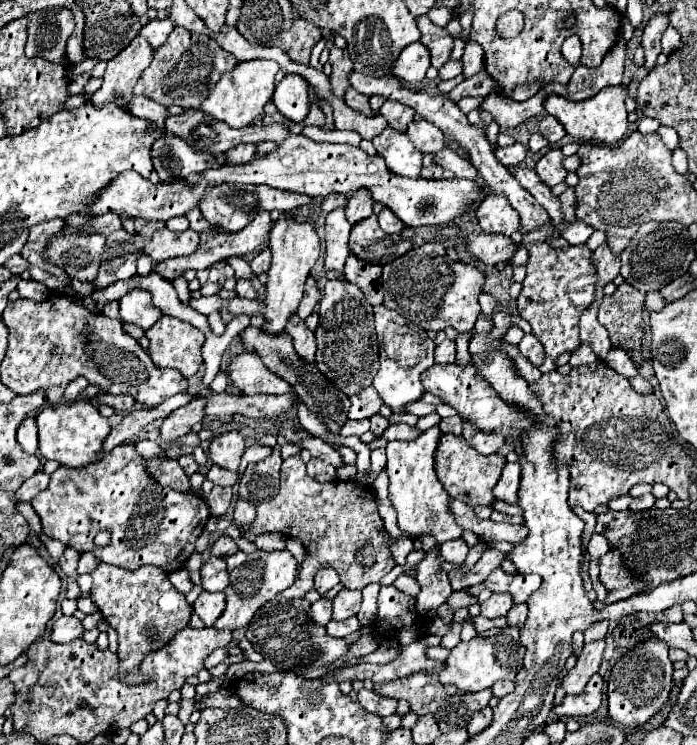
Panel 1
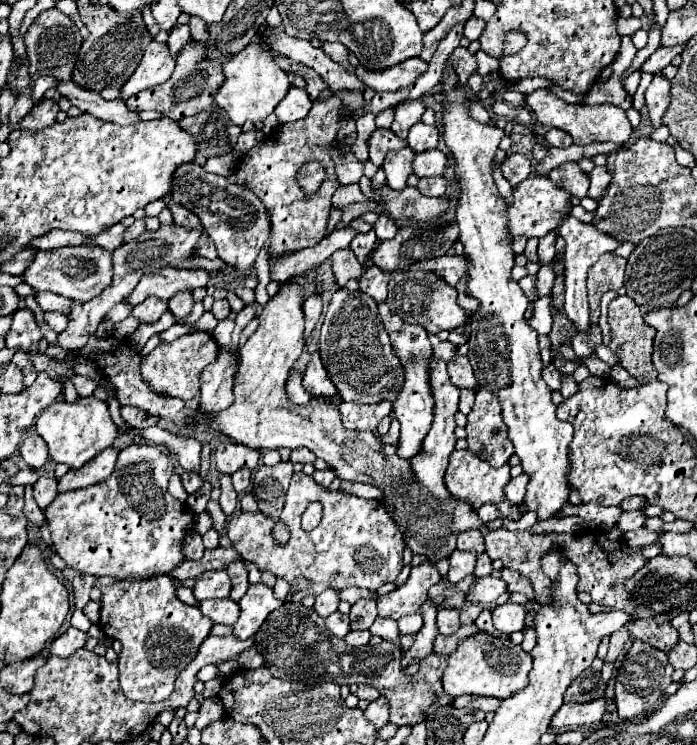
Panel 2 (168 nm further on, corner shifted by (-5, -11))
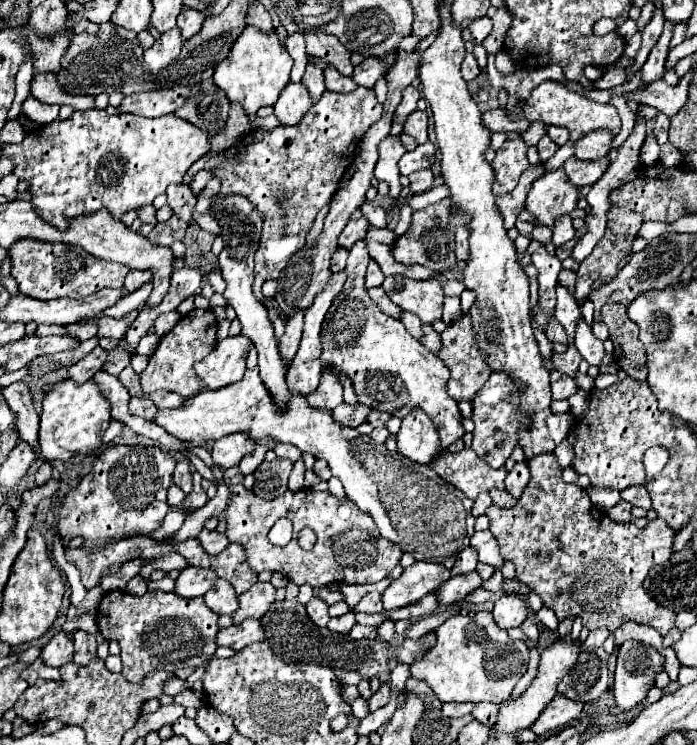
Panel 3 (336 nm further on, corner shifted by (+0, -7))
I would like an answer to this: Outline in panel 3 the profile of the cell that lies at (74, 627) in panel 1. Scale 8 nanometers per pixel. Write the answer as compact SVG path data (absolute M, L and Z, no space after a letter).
M65 631L55 633L49 639L49 643L43 647L41 659L47 665L53 665L53 667L61 667L63 663L69 663L73 659L73 639L71 639L71 633L65 633Z

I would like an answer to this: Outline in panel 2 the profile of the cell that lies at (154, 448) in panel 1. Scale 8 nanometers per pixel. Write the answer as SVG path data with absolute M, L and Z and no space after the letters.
M172 475L172 479L170 479L170 495L172 495L174 499L180 499L182 503L186 503L186 497L188 497L188 495L186 495L186 491L184 491L178 475Z

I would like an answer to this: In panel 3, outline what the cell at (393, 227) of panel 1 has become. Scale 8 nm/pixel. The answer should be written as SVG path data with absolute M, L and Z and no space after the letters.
M363 203L361 211L363 211L363 217L371 225L375 225L375 227L387 227L387 213L385 213L383 207L375 207L371 203Z

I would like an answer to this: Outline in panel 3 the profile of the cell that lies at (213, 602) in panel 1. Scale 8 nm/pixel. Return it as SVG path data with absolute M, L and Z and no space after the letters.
M219 579L215 587L207 591L203 595L203 601L209 609L213 609L219 615L233 615L237 609L237 593L225 579Z

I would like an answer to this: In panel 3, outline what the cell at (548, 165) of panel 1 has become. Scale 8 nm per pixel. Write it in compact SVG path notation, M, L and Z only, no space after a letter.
M569 157L563 165L569 183L575 187L587 187L587 185L595 183L595 179L599 179L599 175L603 175L603 167L607 167L607 159L579 161L575 157Z

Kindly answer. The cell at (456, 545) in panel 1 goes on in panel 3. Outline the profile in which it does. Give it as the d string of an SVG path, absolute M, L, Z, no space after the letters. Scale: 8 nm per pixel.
M467 547L463 549L461 553L457 553L455 557L455 565L451 569L451 575L461 575L461 573L469 573L469 571L475 571L475 565L477 565L477 555L475 555L475 549L473 547Z

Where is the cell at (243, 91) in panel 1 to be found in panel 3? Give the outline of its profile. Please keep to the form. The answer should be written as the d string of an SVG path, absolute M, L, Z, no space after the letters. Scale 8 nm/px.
M245 27L245 31L239 35L239 41L235 41L229 55L215 67L213 81L219 89L227 93L227 99L231 103L239 103L247 115L255 115L259 107L275 105L279 93L289 83L291 67L293 59L281 47L277 33L263 35L263 31L255 27Z

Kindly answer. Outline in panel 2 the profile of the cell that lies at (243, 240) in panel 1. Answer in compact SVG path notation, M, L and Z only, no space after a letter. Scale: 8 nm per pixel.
M164 267L160 271L152 271L140 279L132 295L126 299L130 305L140 305L148 297L158 297L168 301L176 291L206 287L210 275L204 269L172 269Z

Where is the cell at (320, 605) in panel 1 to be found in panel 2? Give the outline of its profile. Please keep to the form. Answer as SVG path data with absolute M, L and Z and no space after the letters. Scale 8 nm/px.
M332 613L332 615L328 615L326 619L326 627L336 635L336 637L346 637L346 633L350 631L350 623L346 625L346 615L344 613Z

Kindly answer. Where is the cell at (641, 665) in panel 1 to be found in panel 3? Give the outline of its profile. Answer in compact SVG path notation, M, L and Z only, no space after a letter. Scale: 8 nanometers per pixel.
M625 641L619 647L617 669L615 669L615 685L613 685L617 707L627 711L627 709L635 707L637 703L641 703L647 697L647 691L655 685L655 675L661 673L663 669L665 669L665 657L655 647L641 643L641 641Z

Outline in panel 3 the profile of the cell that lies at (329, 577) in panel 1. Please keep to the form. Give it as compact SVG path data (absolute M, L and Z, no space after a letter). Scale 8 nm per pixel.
M313 597L313 599L307 603L307 613L309 613L309 617L311 617L319 627L325 627L327 621L329 621L327 609L329 609L329 605L327 605L321 597Z

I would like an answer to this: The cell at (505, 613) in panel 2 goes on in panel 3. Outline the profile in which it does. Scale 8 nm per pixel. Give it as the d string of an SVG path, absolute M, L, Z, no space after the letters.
M503 595L495 601L493 617L501 629L519 627L527 619L527 603L519 595Z

